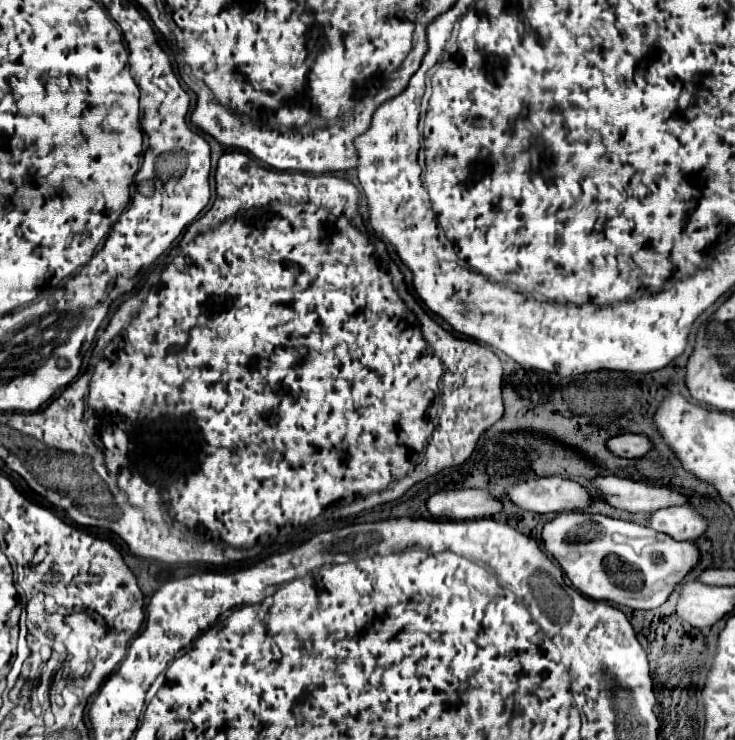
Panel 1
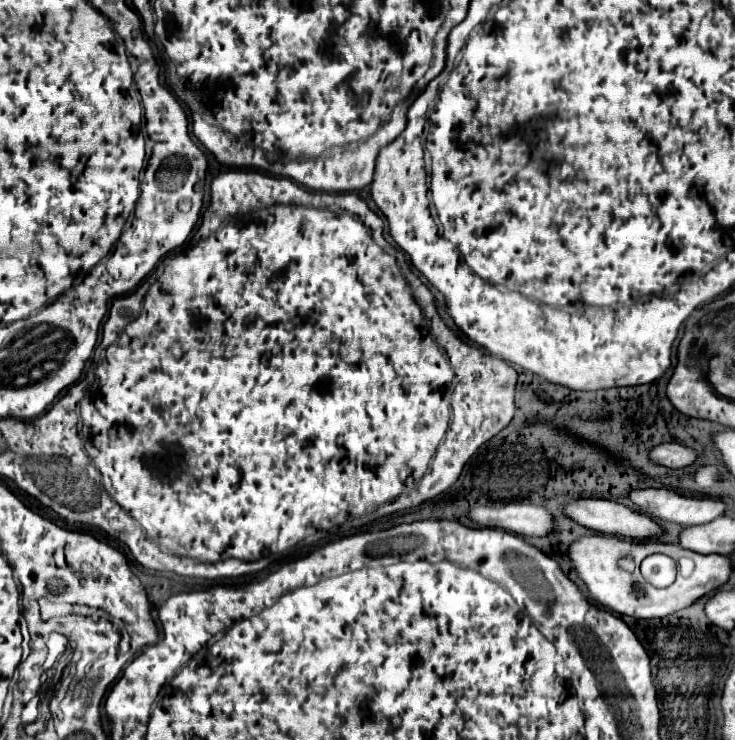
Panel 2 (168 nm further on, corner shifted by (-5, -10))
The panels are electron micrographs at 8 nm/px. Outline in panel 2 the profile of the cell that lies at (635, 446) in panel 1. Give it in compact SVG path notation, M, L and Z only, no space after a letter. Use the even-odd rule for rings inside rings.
M660 444L650 452L650 458L668 468L686 468L694 464L696 452L682 444Z

